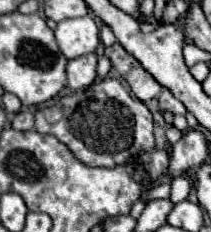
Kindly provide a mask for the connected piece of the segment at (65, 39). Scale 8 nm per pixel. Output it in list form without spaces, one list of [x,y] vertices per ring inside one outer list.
[[[82,16],[82,18],[72,18],[72,20],[58,22],[56,44],[68,60],[94,52],[100,44],[98,26],[96,26],[94,18],[92,16]]]

